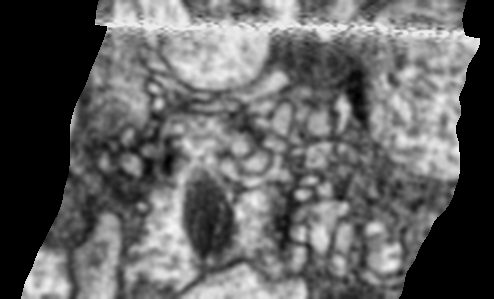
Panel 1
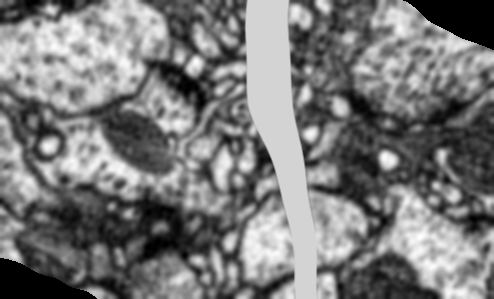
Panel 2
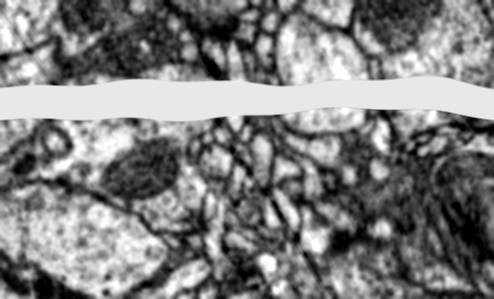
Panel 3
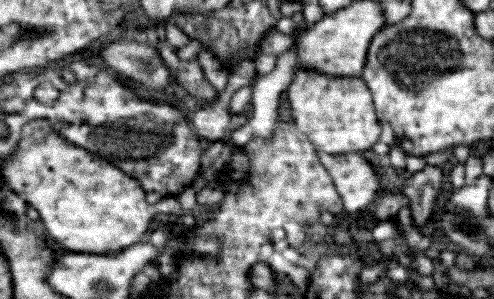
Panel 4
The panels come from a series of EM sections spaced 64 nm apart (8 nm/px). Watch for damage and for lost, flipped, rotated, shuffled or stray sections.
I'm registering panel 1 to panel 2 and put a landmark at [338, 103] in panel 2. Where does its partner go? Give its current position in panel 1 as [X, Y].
[346, 113]

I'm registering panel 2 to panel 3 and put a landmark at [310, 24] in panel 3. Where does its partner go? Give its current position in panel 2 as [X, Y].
[273, 268]

